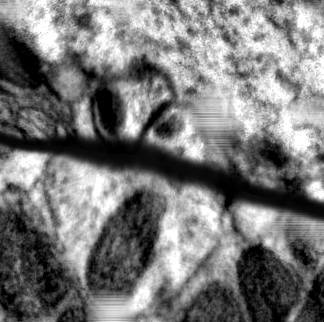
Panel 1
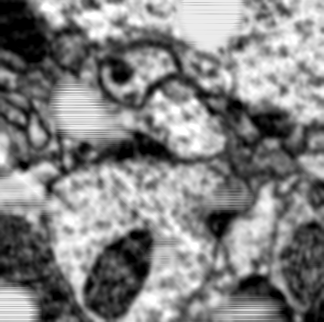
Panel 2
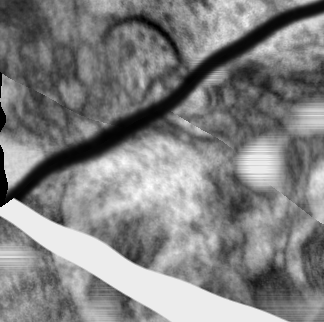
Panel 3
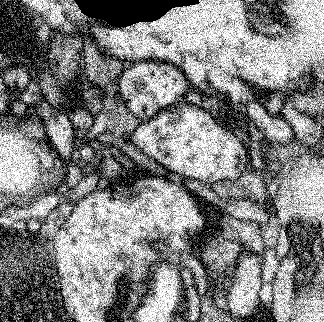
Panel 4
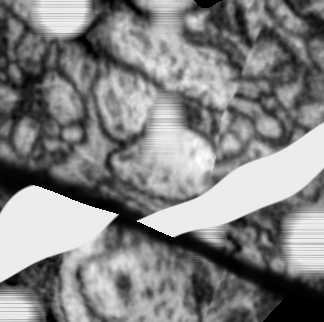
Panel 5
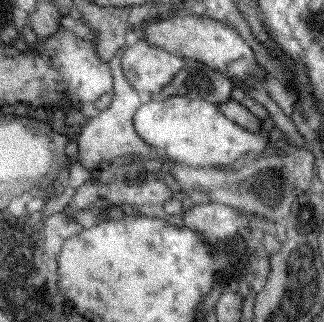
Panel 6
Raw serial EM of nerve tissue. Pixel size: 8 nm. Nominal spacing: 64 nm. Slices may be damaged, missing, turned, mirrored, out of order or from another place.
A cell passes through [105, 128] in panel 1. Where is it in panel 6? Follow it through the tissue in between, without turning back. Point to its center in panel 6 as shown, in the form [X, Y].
[149, 69]

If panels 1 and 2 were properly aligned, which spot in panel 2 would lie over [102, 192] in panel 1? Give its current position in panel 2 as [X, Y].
[96, 225]

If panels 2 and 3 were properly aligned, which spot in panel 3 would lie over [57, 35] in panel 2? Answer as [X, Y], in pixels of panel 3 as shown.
[56, 12]

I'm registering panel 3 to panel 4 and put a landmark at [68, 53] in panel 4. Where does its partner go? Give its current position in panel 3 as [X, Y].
[60, 10]

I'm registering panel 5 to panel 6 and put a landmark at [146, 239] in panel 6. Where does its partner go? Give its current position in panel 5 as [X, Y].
[158, 261]

